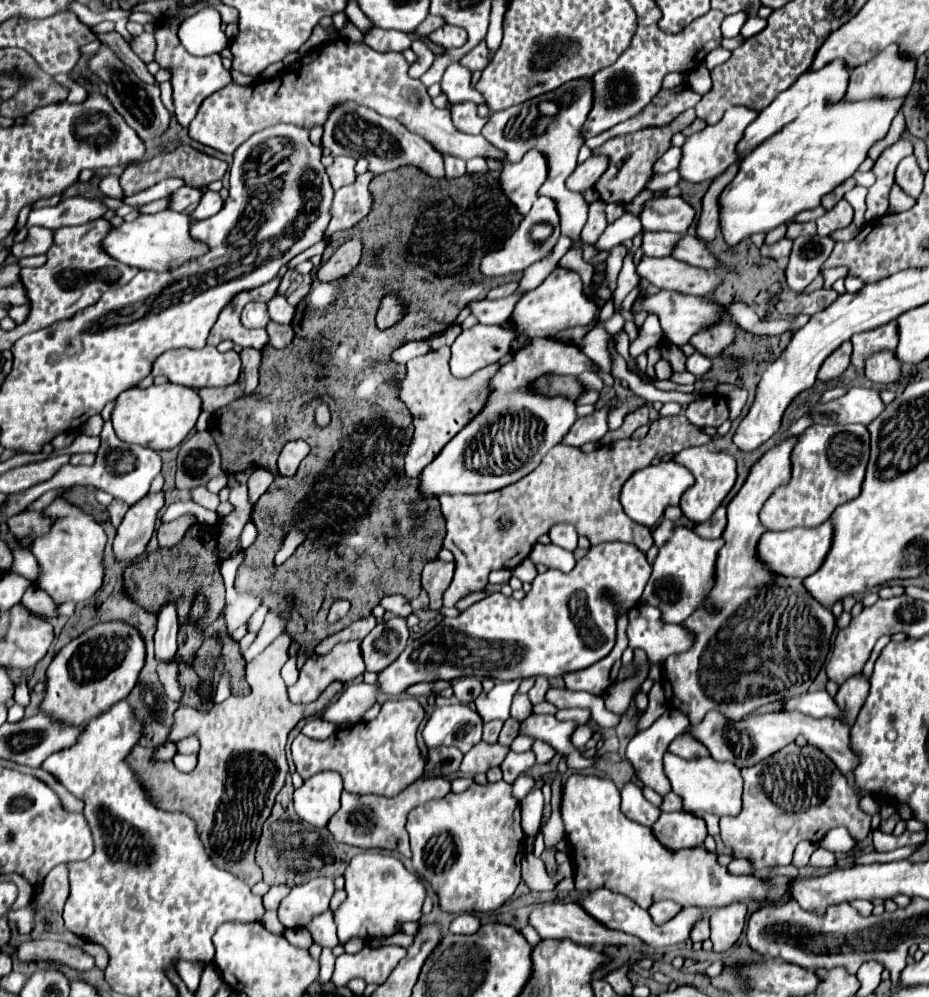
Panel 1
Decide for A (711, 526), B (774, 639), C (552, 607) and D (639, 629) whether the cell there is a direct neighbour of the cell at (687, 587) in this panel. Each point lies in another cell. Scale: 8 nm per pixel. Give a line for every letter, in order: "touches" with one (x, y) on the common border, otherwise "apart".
A: touches (703, 537)
B: touches (713, 580)
C: touches (645, 583)
D: touches (661, 613)

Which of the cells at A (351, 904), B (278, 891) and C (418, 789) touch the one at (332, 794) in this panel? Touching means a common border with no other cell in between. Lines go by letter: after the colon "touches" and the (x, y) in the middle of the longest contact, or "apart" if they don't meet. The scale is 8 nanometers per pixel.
A: apart
B: apart
C: touches (337, 811)

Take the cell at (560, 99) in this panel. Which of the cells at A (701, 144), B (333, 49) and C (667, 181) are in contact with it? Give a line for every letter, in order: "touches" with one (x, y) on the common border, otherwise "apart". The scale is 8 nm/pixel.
A: apart
B: touches (495, 145)
C: apart

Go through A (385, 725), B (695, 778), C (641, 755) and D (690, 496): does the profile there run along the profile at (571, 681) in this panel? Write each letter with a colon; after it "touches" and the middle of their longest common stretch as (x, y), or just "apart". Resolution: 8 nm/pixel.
A: apart
B: apart
C: apart
D: apart

